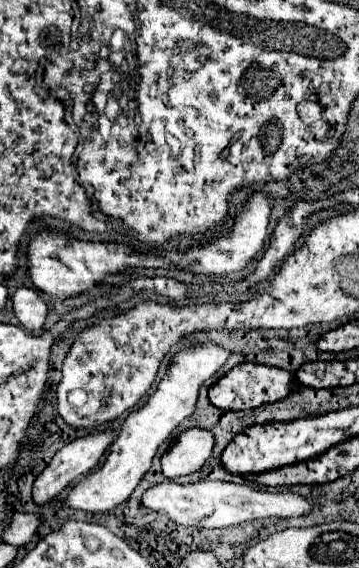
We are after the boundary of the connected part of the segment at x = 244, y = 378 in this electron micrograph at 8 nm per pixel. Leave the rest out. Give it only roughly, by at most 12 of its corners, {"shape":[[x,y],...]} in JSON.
{"shape":[[239,363],[215,385],[219,409],[259,407],[297,391],[285,369]]}

